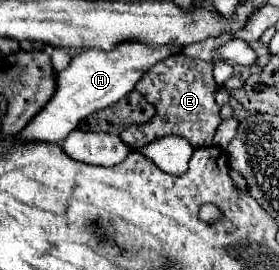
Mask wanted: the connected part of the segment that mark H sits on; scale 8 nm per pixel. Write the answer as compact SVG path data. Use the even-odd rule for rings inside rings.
M136 42L120 44L112 52L100 52L100 50L84 50L78 52L70 66L62 70L56 76L56 92L50 98L50 102L36 114L28 126L20 132L16 140L20 142L52 142L62 144L66 136L90 114L118 102L120 98L128 96L128 92L134 90L134 84L140 80L140 76L154 66L156 62L178 54L180 48L176 46L164 46L164 48L152 48Z

